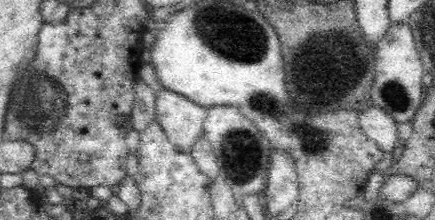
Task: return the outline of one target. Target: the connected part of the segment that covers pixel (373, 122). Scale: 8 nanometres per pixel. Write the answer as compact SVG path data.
M368 107L357 116L357 125L381 153L389 153L397 146L396 124L386 113L376 107Z

